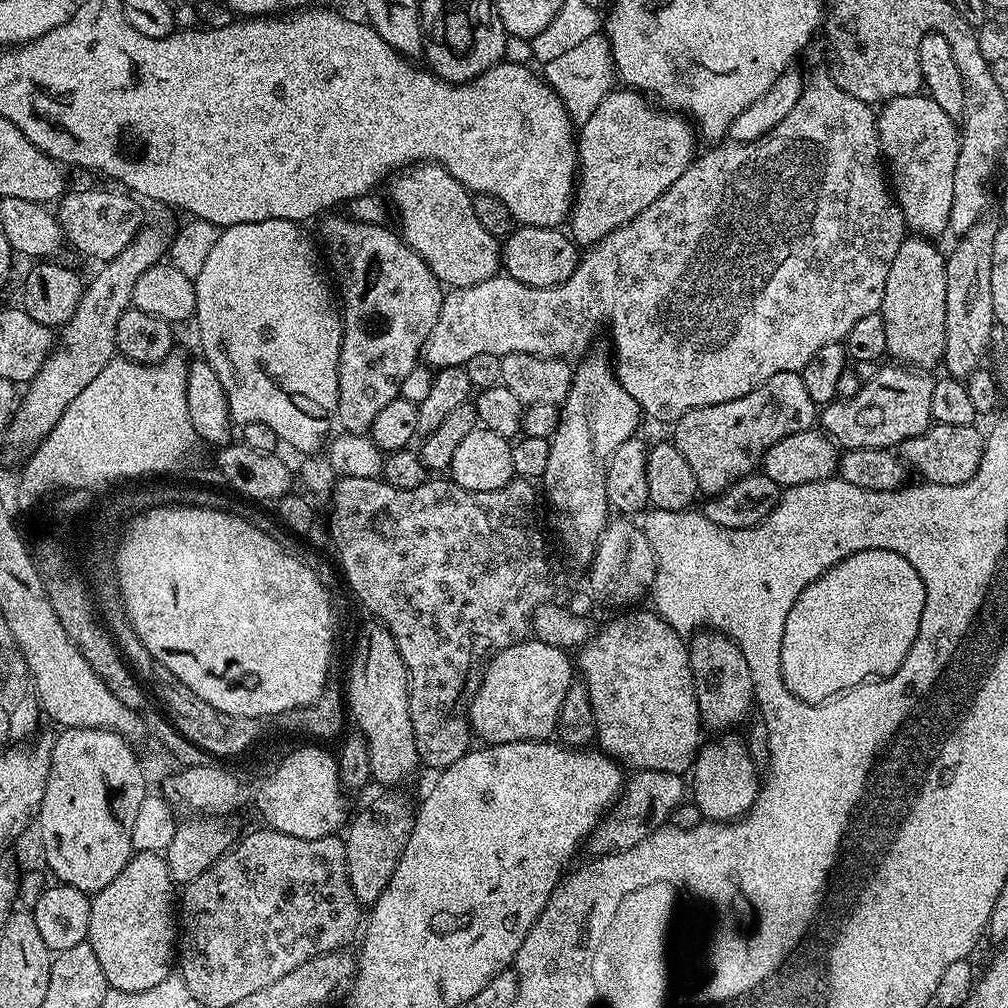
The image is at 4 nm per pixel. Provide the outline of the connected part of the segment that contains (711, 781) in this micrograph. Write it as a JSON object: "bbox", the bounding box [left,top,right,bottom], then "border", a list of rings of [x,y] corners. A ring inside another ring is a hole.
{"bbox":[690,734,762,822],"border":[[[724,734],[703,745],[696,753],[690,769],[690,800],[698,806],[701,817],[708,822],[736,822],[754,806],[756,796],[762,787],[761,777],[747,753],[745,741],[736,734]]]}

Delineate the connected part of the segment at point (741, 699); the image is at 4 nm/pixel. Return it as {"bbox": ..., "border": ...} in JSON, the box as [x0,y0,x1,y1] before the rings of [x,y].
{"bbox":[688,630,754,734],"border":[[[700,630],[691,637],[688,644],[690,670],[694,678],[694,694],[698,698],[700,722],[705,729],[713,728],[713,733],[724,734],[735,724],[743,725],[754,708],[750,666],[742,658],[742,650],[733,640],[721,636],[715,630]]]}

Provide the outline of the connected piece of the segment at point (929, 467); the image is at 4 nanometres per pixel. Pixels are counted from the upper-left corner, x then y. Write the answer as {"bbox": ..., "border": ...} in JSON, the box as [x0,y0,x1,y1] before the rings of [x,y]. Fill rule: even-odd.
{"bbox":[898,423,985,486],"border":[[[933,423],[918,438],[910,438],[905,444],[899,445],[898,455],[909,469],[917,472],[921,481],[930,484],[945,484],[958,486],[970,478],[978,470],[984,453],[985,437],[980,436],[979,427],[967,424],[966,426],[946,426]]]}

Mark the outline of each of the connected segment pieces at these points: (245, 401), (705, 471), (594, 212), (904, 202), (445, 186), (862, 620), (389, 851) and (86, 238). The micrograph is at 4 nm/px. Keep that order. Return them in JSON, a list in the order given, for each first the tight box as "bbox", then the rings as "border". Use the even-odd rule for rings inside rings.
[{"bbox":[194,220,344,454],"border":[[[263,220],[223,229],[206,257],[202,274],[194,277],[194,325],[200,331],[203,359],[214,366],[226,390],[233,421],[240,426],[255,420],[266,422],[277,441],[285,440],[300,454],[311,454],[325,447],[328,431],[338,420],[338,368],[344,321],[321,253],[316,253],[311,238],[300,228],[303,227],[295,220]]]},{"bbox":[674,372,818,498],"border":[[[783,372],[774,374],[774,378],[770,378],[762,386],[750,390],[750,394],[746,394],[742,398],[734,398],[730,402],[690,410],[690,414],[675,421],[674,443],[676,449],[682,454],[682,458],[686,458],[690,470],[694,470],[697,489],[705,497],[711,498],[719,492],[726,491],[731,484],[738,482],[744,476],[753,475],[761,467],[766,450],[770,450],[770,446],[774,446],[774,442],[778,442],[790,434],[809,431],[817,420],[818,406],[811,400],[809,392],[805,389],[801,373]]]},{"bbox":[570,90,698,246],"border":[[[635,90],[623,91],[609,92],[578,128],[578,179],[570,209],[570,235],[580,246],[598,243],[642,214],[682,178],[698,152],[697,133],[683,115],[657,110],[649,97]]]},{"bbox":[876,94,961,238],"border":[[[917,94],[887,101],[879,109],[876,125],[880,131],[880,154],[890,177],[896,205],[904,215],[907,231],[920,238],[945,235],[950,218],[950,205],[954,198],[954,166],[958,166],[960,153],[961,133],[958,131],[957,121],[946,114],[927,94]]]},{"bbox":[390,162,501,289],"border":[[[425,162],[409,166],[403,169],[391,184],[390,204],[394,209],[395,219],[396,216],[400,219],[398,235],[404,243],[417,252],[422,262],[426,262],[426,266],[438,277],[441,285],[449,289],[478,286],[478,282],[486,282],[486,278],[497,275],[501,271],[501,241],[497,237],[486,234],[486,230],[482,230],[482,225],[478,223],[478,218],[474,214],[473,193],[464,188],[462,182],[458,182],[458,178],[454,178],[454,174],[450,174],[450,170],[443,164]]]},{"bbox":[779,550,925,706],"border":[[[890,550],[853,552],[805,586],[790,608],[779,650],[783,684],[804,704],[817,706],[871,678],[892,676],[917,637],[925,609],[925,584],[906,558]]]},{"bbox":[343,796,414,906],"border":[[[380,796],[373,802],[372,808],[364,808],[355,816],[356,813],[347,825],[348,836],[343,837],[350,886],[361,905],[371,906],[378,902],[382,890],[386,890],[394,874],[394,866],[398,866],[398,858],[412,833],[414,808],[400,796]]]},{"bbox":[54,188,145,262],"border":[[[84,188],[81,192],[68,190],[54,208],[67,243],[73,244],[84,256],[97,256],[100,262],[118,258],[145,223],[141,201],[127,191],[116,191],[120,192],[107,192],[104,188]]]}]

